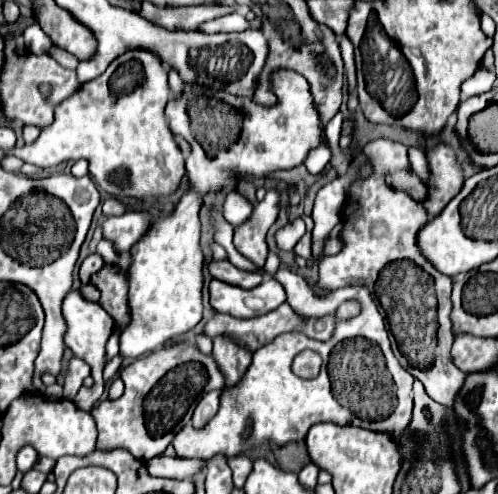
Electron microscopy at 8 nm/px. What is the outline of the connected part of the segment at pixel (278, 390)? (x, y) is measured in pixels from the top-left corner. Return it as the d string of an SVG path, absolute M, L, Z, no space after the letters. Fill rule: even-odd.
M285 268L277 272L275 280L283 284L287 302L301 316L333 316L337 308L347 300L359 302L361 312L353 318L339 320L335 324L333 336L325 342L307 338L299 332L291 332L281 334L271 344L257 350L241 382L233 390L223 392L221 408L215 418L203 430L185 426L175 436L173 446L179 458L209 460L219 452L235 456L263 442L275 442L283 446L287 442L303 440L309 428L317 422L333 422L339 426L351 424L369 430L391 432L393 436L399 436L409 426L413 412L413 376L395 358L383 316L371 300L369 290L365 286L347 286L325 296L317 296L299 274ZM307 348L321 354L323 358L321 372L313 380L301 380L291 372L293 358ZM247 420L253 422L253 428L251 438L243 440Z

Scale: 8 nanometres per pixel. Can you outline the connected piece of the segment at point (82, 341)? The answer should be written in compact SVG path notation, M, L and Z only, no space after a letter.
M71 290L63 304L61 304L61 312L63 312L63 318L65 318L65 324L67 324L67 332L63 336L63 342L65 346L77 356L77 358L83 358L89 366L91 366L91 376L95 380L95 384L91 388L81 388L79 394L75 396L75 404L81 408L81 410L91 410L91 404L95 404L101 394L103 394L103 388L105 388L105 380L103 380L103 368L105 368L105 344L113 332L113 318L101 308L101 304L97 302L91 302L91 300L85 300L85 296L81 294L81 290Z

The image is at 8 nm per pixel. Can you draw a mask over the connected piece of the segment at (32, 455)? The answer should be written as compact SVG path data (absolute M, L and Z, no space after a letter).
M23 446L17 452L17 470L21 470L23 474L29 472L35 462L37 462L37 452L35 452L33 446Z

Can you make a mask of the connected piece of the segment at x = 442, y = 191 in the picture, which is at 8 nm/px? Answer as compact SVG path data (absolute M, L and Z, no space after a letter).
M439 146L427 154L427 160L429 160L429 168L433 174L433 186L429 186L431 194L423 202L423 206L429 212L429 218L433 218L461 190L463 180L461 180L459 164L457 164L451 148Z

